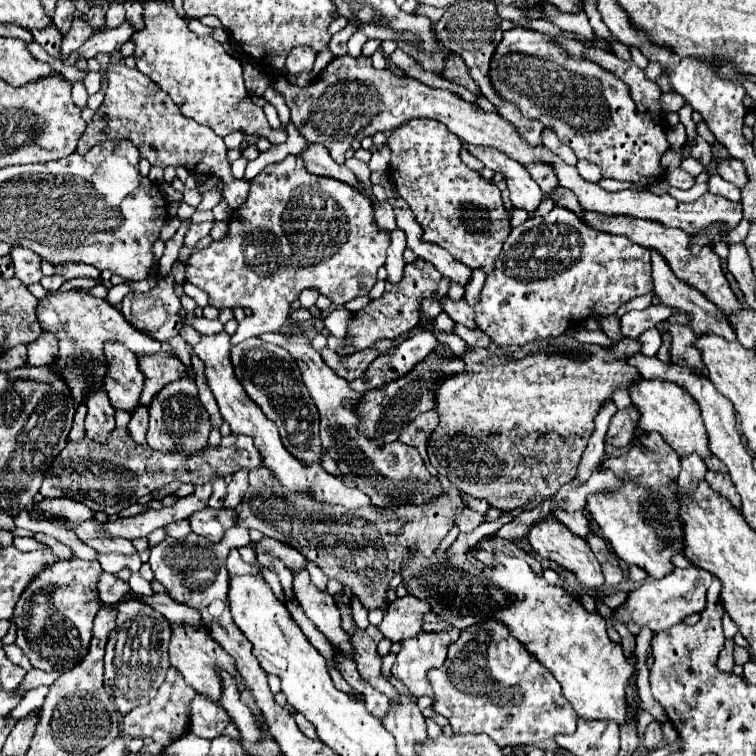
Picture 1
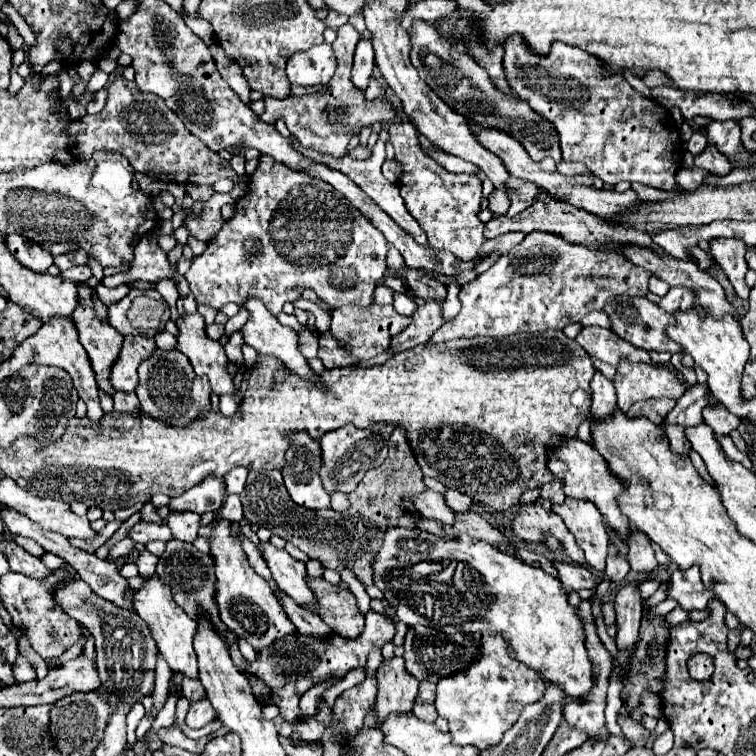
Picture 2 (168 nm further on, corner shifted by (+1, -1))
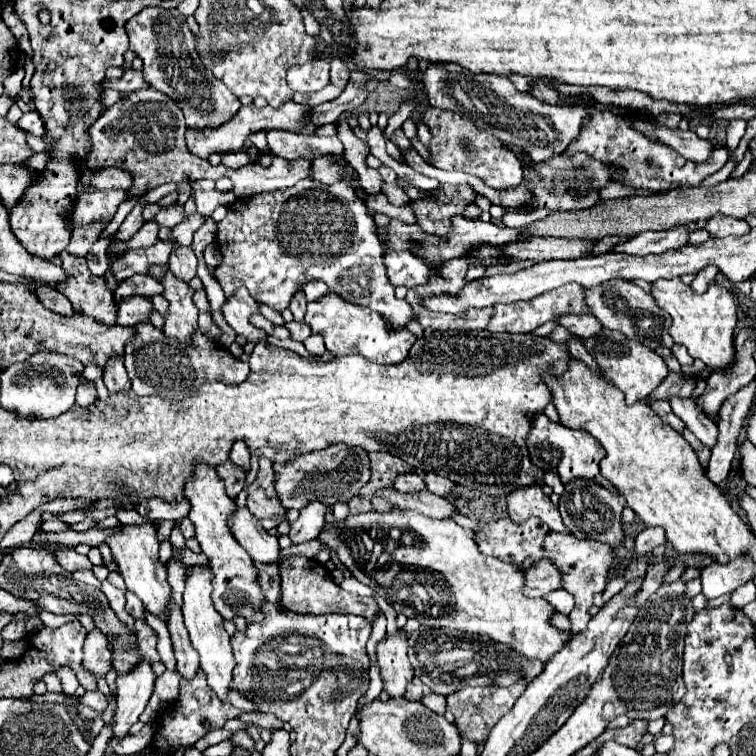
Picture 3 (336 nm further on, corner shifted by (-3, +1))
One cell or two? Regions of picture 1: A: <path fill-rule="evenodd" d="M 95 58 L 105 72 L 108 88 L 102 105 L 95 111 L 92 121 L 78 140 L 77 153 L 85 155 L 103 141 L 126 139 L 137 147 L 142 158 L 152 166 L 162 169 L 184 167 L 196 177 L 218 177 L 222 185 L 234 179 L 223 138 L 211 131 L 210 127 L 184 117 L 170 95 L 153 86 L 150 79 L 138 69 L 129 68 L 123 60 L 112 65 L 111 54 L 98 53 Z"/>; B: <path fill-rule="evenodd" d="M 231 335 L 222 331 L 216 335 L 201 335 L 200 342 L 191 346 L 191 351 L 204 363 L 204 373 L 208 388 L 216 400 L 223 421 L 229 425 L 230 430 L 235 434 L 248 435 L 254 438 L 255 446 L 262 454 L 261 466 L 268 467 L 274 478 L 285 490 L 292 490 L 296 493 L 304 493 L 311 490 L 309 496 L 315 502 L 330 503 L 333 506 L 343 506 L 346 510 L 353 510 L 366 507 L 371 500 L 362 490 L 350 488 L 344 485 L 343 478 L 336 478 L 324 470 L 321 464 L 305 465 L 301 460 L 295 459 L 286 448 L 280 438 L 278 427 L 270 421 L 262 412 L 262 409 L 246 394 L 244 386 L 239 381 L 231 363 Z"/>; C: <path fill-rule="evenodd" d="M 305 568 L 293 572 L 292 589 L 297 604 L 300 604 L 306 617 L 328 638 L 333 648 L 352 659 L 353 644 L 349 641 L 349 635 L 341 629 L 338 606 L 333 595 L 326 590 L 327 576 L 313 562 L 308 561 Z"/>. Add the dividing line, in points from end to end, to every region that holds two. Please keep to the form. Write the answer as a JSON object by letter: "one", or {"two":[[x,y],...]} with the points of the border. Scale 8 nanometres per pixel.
{"A":"one","B":"one","C":{"two":[[306,569],[310,579],[320,589],[325,590]]}}

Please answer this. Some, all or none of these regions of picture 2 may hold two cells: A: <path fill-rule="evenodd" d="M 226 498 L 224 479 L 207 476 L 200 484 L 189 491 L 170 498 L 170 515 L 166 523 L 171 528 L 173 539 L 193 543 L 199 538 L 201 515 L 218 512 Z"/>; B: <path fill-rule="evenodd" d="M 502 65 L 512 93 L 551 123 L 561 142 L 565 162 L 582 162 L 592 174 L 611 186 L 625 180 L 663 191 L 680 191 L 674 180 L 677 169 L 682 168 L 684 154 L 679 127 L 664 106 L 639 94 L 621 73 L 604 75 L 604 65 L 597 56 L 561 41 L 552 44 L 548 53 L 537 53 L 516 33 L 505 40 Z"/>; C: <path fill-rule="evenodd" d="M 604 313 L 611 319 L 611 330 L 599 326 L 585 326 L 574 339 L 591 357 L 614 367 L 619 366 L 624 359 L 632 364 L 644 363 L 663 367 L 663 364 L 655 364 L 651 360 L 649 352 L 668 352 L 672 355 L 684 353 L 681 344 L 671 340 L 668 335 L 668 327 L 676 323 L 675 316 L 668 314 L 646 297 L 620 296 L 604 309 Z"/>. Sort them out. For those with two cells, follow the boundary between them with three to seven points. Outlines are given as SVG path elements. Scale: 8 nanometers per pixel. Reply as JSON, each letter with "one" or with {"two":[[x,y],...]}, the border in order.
{"A":{"two":[[170,513],[187,510],[195,511],[200,515]]},"B":"one","C":{"two":[[611,329],[623,339],[648,352]]}}

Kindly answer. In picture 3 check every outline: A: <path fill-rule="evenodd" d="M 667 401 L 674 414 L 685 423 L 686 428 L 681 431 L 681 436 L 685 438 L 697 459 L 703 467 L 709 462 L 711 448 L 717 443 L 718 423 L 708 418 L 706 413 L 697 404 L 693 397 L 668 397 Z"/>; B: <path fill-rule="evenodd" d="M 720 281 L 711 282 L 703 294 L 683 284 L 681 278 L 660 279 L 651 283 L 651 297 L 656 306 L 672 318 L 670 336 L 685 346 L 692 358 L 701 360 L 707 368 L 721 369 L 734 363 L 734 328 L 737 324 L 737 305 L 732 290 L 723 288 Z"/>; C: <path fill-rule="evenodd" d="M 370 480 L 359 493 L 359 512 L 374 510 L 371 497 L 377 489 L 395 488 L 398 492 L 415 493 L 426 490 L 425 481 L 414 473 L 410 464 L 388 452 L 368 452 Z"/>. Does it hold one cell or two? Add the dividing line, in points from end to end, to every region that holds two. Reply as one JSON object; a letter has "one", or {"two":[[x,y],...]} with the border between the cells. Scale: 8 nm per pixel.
{"A":{"two":[[686,426],[698,439],[710,448]]},"B":"one","C":{"two":[[412,470],[404,470],[397,473],[393,477],[392,486]]}}

